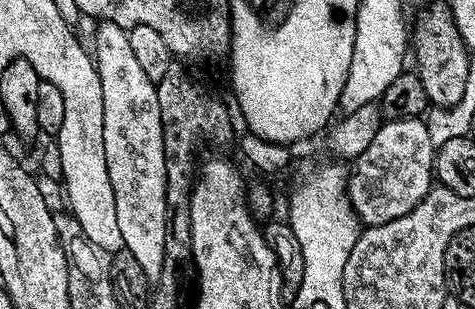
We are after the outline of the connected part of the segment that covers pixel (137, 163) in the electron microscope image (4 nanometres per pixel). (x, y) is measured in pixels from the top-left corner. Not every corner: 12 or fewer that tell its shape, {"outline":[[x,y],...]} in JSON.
{"outline":[[96,27],[103,150],[124,248],[162,274],[168,207],[157,83],[127,29]]}

